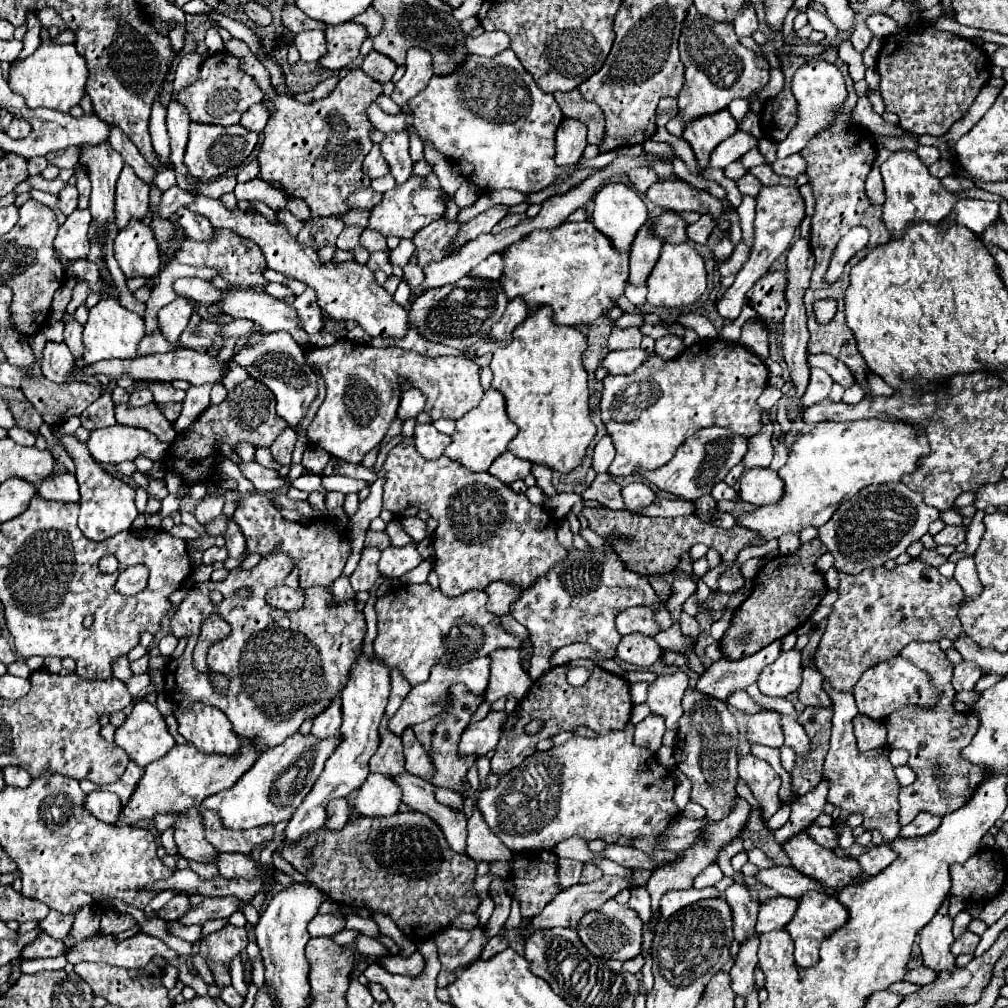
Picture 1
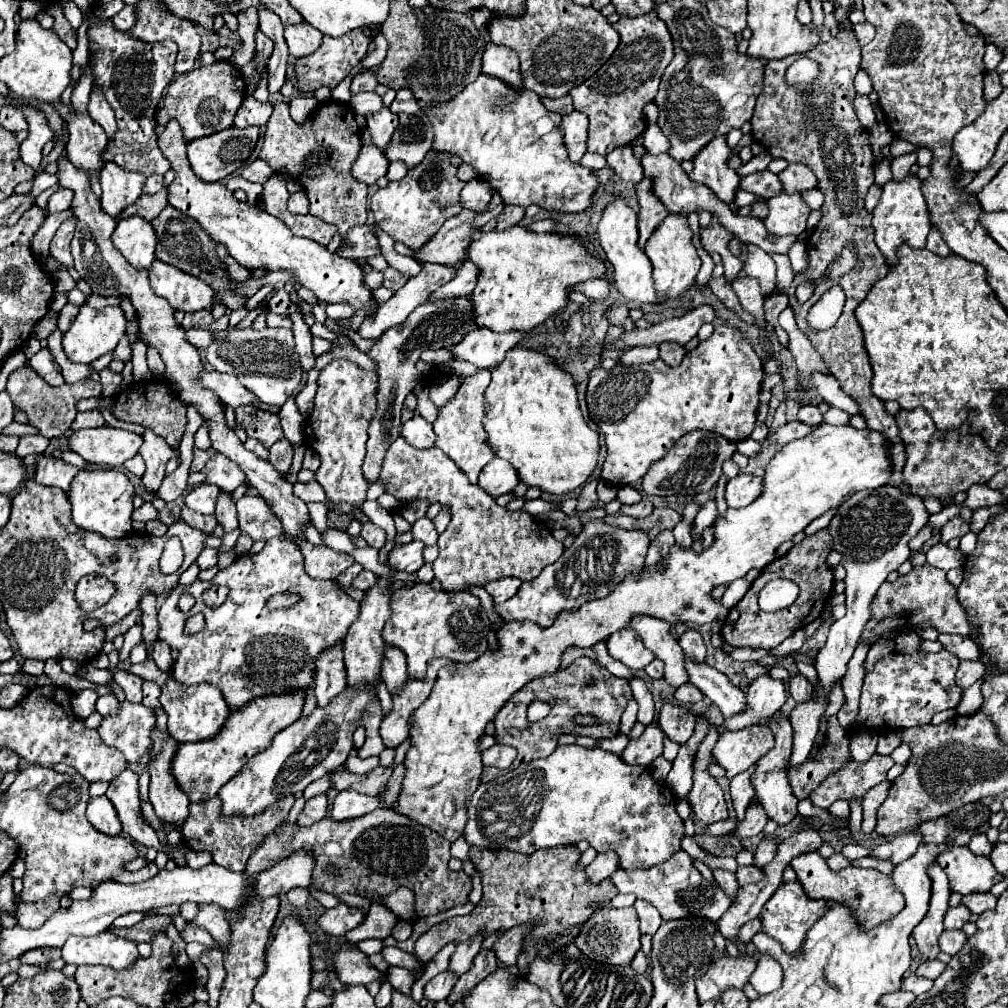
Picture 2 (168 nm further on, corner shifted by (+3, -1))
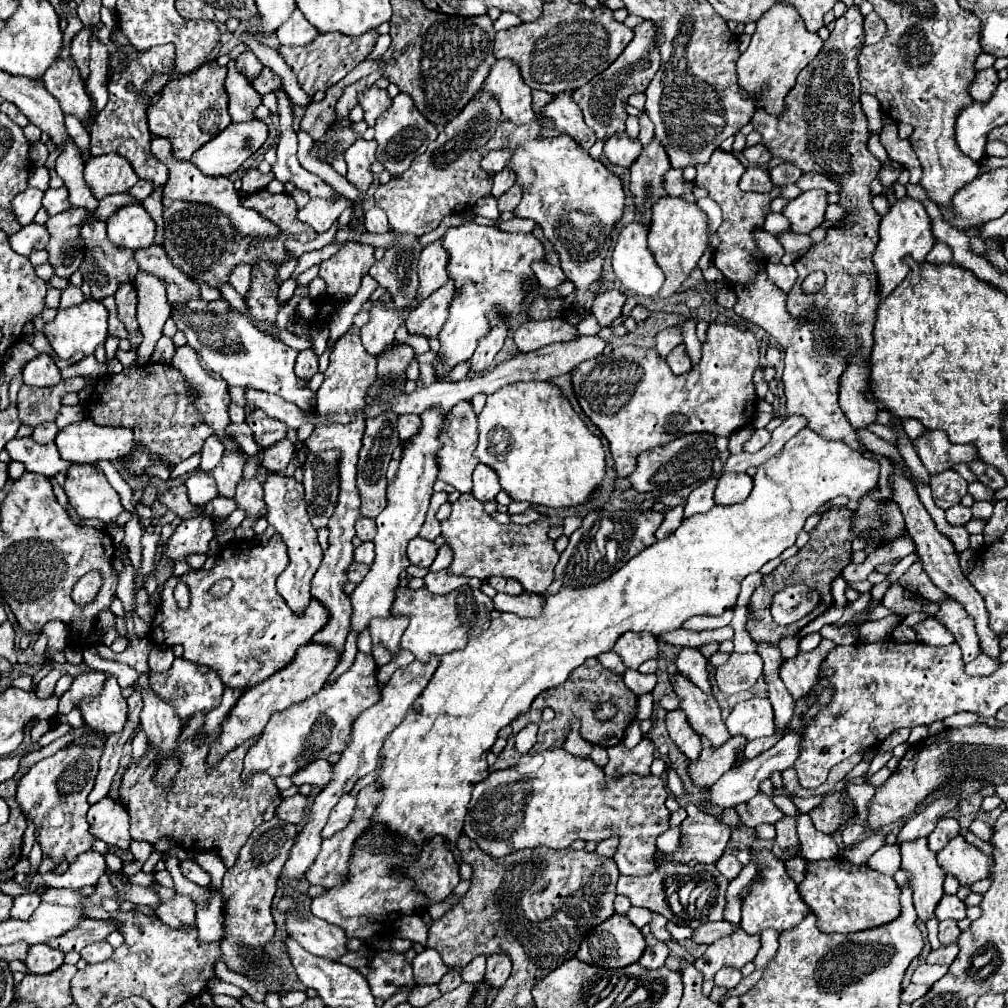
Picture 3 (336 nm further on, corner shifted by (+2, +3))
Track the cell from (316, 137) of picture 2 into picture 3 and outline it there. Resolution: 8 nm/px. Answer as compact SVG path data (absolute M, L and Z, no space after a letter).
M340 196L340 200L320 200L320 198L312 198L304 208L300 208L298 212L298 220L312 226L316 232L326 232L332 222L336 222L336 218L342 214L342 210L346 210L348 206L352 206L352 202L344 196Z

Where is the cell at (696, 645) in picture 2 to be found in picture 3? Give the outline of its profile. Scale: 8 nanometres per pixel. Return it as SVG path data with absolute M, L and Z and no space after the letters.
M684 648L676 660L676 668L684 678L690 678L702 692L712 694L708 672L706 672L708 660L700 654L698 648Z

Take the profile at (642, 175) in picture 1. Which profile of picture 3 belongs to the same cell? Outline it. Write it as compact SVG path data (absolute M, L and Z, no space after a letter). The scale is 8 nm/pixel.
M626 132L622 134L614 134L608 142L604 142L604 154L606 158L616 164L616 166L624 166L628 168L640 154L642 144L638 140L628 138Z

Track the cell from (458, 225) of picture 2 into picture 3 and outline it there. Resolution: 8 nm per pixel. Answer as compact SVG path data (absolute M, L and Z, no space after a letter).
M432 242L422 250L420 262L418 262L418 276L420 276L420 288L418 288L418 302L428 298L430 292L438 290L442 284L448 282L446 274L448 258L446 250L440 242Z

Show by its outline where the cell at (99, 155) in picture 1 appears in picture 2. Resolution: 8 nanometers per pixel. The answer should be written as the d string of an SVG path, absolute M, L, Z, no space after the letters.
M55 102L57 112L69 122L69 142L65 146L65 156L79 168L85 170L87 176L101 176L107 160L103 152L107 148L107 134L99 124L95 124L89 114L73 114L71 106Z

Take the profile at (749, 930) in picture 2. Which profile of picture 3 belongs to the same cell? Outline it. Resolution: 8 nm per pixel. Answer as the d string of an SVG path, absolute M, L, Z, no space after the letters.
M724 920L722 922L708 922L708 924L704 924L704 926L700 926L700 928L694 930L692 942L694 944L712 944L714 940L718 940L722 936L732 934L736 928L738 926L734 926L730 922L724 922Z

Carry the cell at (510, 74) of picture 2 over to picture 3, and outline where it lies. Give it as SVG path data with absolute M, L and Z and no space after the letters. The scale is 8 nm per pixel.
M496 60L484 86L498 98L504 118L510 118L516 126L534 122L530 86L524 84L518 66L512 60Z

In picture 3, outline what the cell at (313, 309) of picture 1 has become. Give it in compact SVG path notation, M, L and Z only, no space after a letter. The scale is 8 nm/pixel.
M302 350L296 358L294 372L302 380L310 380L318 372L318 356L312 350Z

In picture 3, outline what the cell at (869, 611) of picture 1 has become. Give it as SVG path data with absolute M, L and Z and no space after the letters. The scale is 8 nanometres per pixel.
M954 600L940 602L940 612L936 614L936 620L942 622L954 634L964 662L972 662L978 654L982 654L978 634L974 630L974 620L966 614L966 610L958 602Z

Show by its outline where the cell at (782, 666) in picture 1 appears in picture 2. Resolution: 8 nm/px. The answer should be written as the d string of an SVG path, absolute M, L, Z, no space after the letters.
M769 672L759 674L751 684L749 684L749 692L747 692L747 714L743 716L735 716L725 720L729 730L739 730L743 726L751 726L757 724L759 718L767 718L771 714L765 714L765 708L775 708L781 710L781 706L785 704L787 698L787 688L783 680L775 680L769 676Z

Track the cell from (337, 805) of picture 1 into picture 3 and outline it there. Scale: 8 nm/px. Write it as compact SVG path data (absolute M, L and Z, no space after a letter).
M294 794L286 800L280 802L280 806L276 808L274 816L278 816L280 820L286 820L290 824L298 824L302 818L304 818L304 812L306 812L306 796L302 794Z

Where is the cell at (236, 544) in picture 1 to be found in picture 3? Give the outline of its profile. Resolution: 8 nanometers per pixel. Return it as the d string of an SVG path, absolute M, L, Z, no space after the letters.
M226 449L223 460L210 471L217 482L218 494L222 497L233 498L238 482L242 478L245 459L241 453Z

